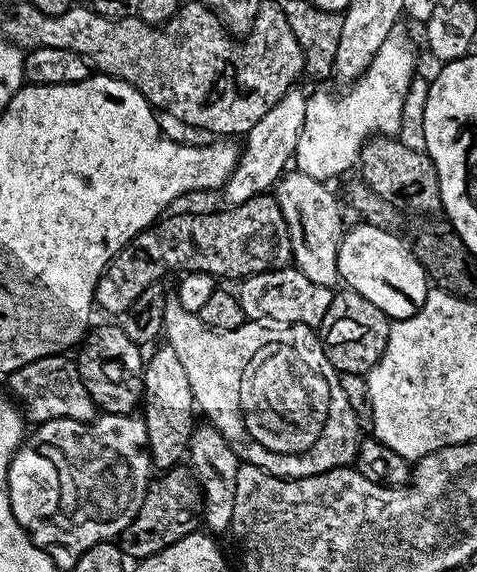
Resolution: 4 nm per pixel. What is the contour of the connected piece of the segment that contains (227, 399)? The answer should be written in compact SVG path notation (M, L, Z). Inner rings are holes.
M180 302L174 305L174 309L170 309L170 316L164 319L164 328L166 327L165 342L169 344L176 356L180 359L181 366L184 367L185 374L191 381L192 395L194 396L194 404L199 410L202 409L207 413L210 424L222 433L224 439L234 449L234 454L239 462L256 462L261 469L271 473L274 477L296 478L296 477L311 477L317 473L323 473L329 469L340 469L350 467L355 464L356 458L359 456L360 438L358 439L358 424L360 418L354 413L352 405L348 403L348 398L344 395L344 390L340 385L340 377L338 370L334 369L328 359L328 355L324 355L322 350L321 336L311 326L308 325L279 325L266 324L260 321L246 320L243 325L235 329L209 329L204 322L198 317L197 313L190 313L184 306L178 309ZM262 355L268 357L276 357L278 359L278 389L280 389L280 397L288 397L288 387L290 387L290 397L294 399L302 399L308 391L308 385L312 389L312 385L316 383L330 383L330 397L332 397L332 431L330 435L324 435L324 439L306 455L302 457L282 457L278 459L278 455L272 453L260 453L260 441L250 439L248 435L248 425L240 425L240 417L238 417L238 395L240 395L240 373L244 373L246 369L250 369L254 363L252 359L260 359Z

